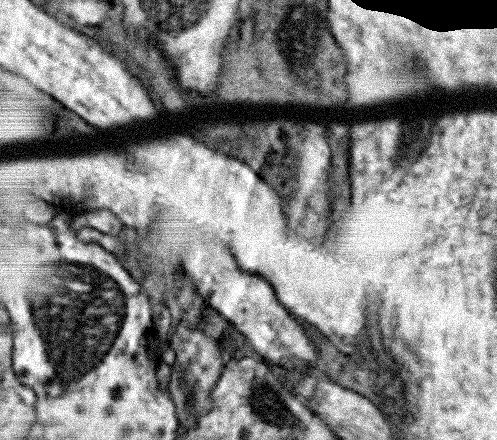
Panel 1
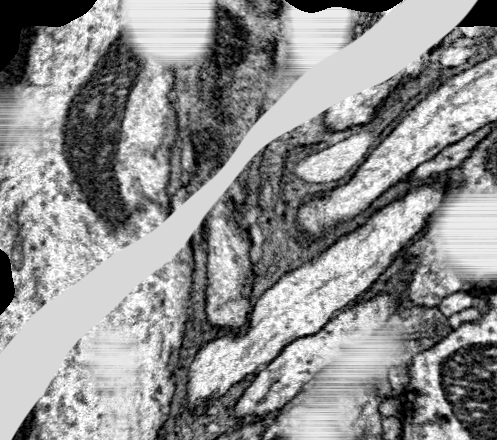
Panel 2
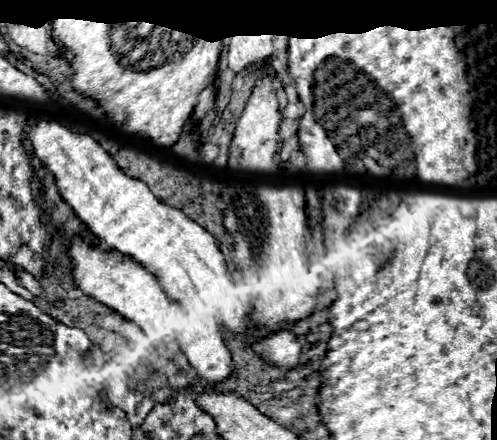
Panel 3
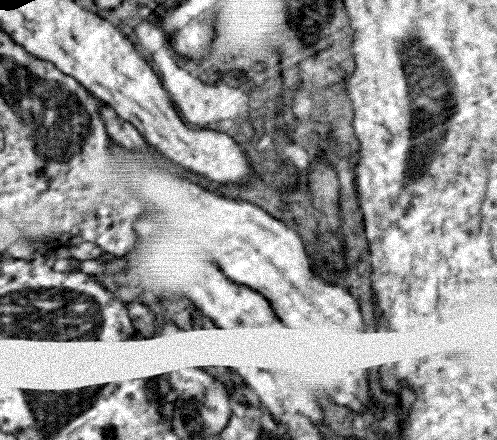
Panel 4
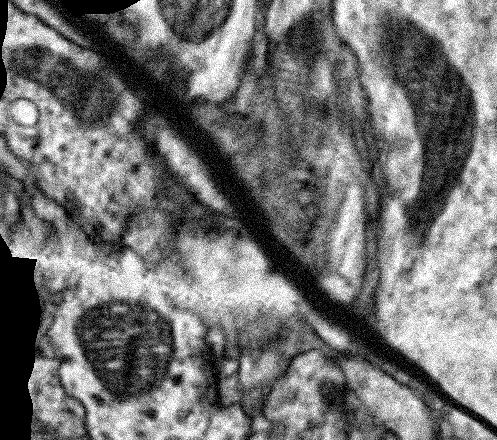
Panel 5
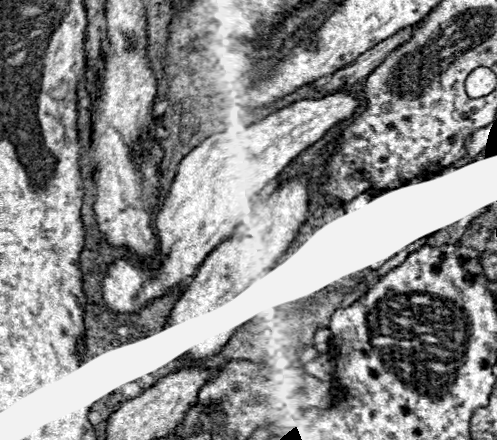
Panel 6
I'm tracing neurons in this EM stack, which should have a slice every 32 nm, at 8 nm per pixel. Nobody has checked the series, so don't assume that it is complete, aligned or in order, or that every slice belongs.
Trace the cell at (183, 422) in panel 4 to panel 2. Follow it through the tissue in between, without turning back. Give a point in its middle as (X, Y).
(354, 415)

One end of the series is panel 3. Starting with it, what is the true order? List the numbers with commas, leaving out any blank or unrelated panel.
3, 6, 5, 2, 1, 4

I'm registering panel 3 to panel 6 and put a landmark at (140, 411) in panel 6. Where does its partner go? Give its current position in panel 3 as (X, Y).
(274, 439)

